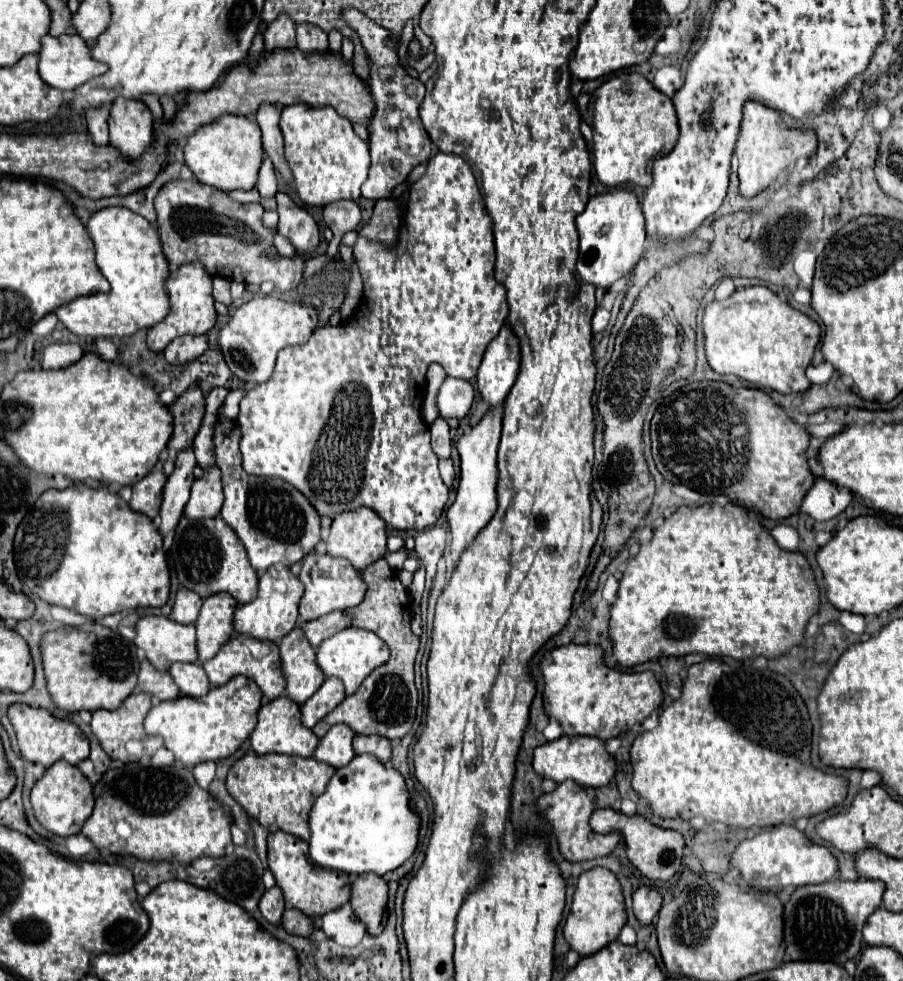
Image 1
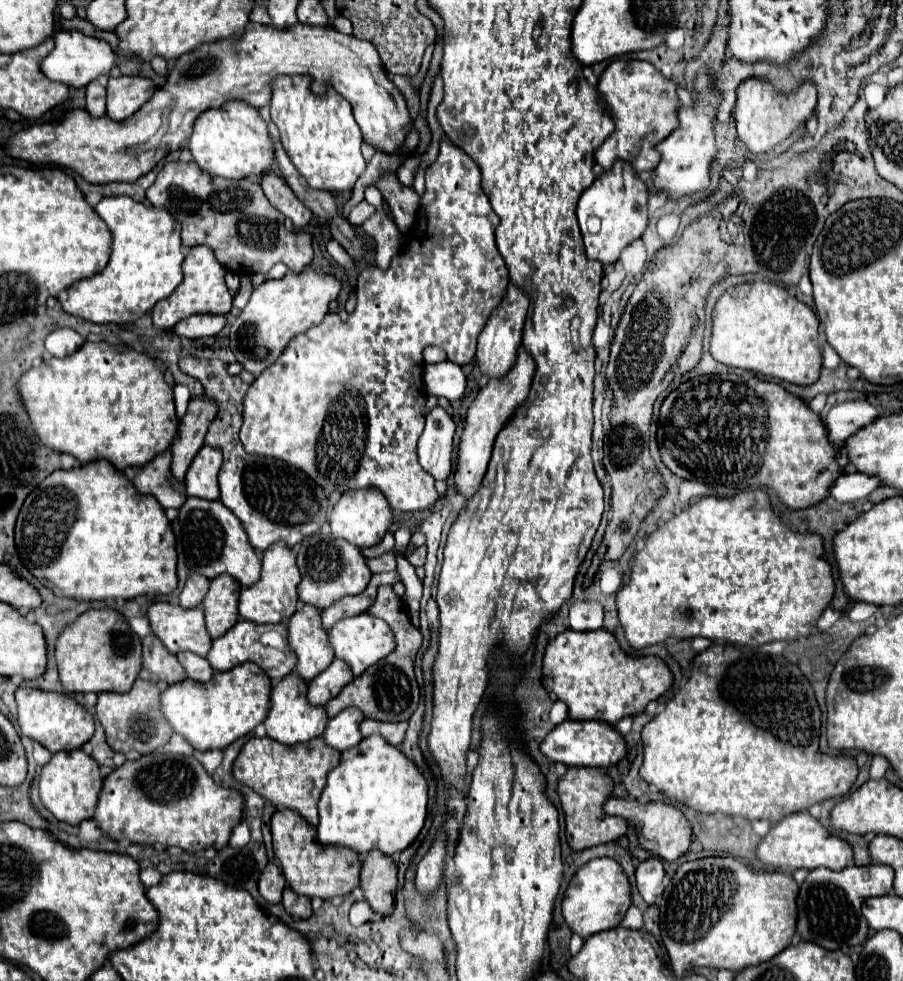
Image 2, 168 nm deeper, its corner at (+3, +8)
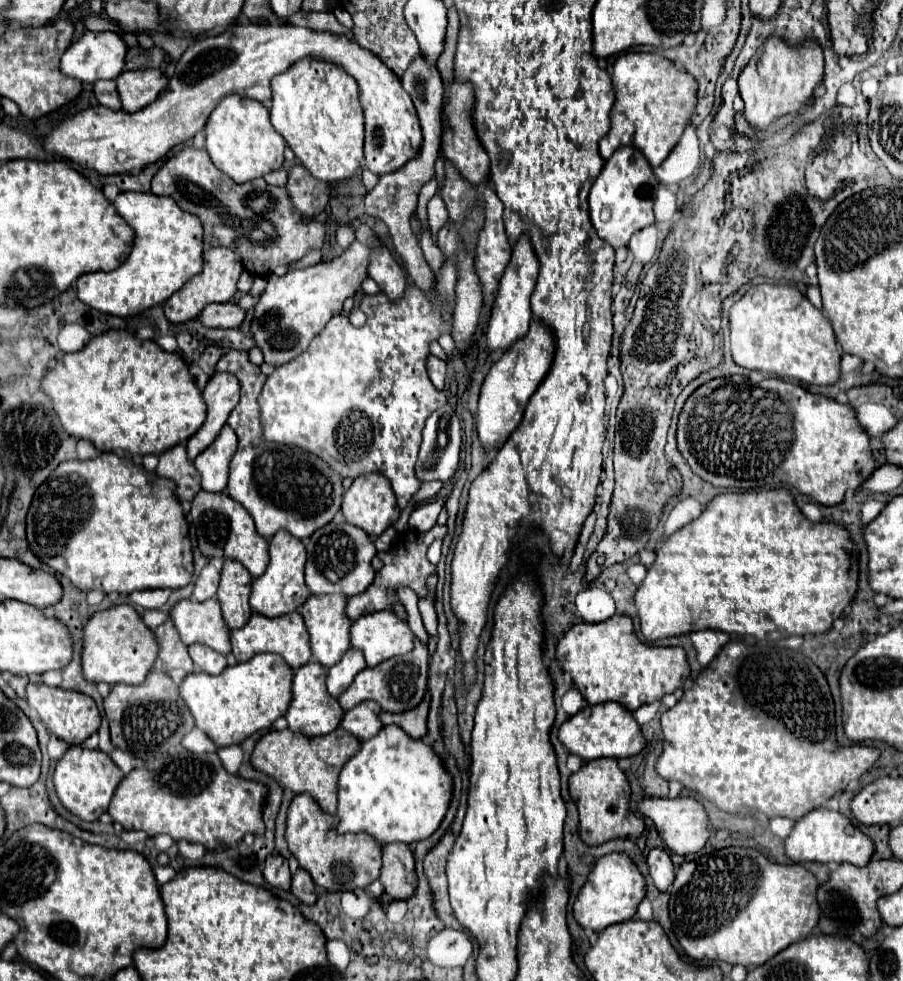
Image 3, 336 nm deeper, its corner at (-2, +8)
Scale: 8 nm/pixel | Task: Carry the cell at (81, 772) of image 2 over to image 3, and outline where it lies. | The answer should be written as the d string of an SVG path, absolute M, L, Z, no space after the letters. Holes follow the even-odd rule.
M82 744L70 746L68 752L58 760L54 772L54 786L60 802L82 820L98 820L100 814L108 810L108 804L124 778L124 772L112 762L112 758L102 750L90 750Z

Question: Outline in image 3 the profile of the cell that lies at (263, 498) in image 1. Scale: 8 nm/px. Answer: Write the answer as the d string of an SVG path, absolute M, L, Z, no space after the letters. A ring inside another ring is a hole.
M230 350L220 358L216 370L232 372L242 384L242 398L228 418L228 424L238 434L238 450L230 464L228 494L250 512L256 522L256 530L264 538L272 538L278 530L288 530L292 536L308 540L340 510L344 494L342 476L336 476L336 472L324 460L318 460L318 456L310 456L310 452L304 454L302 448L262 440L258 396L266 376L250 362L248 352Z

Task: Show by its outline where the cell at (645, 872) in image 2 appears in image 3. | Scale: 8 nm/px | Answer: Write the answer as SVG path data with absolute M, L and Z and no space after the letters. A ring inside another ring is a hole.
M654 848L648 854L648 866L650 866L650 876L656 884L658 890L666 890L674 882L674 864L664 848Z

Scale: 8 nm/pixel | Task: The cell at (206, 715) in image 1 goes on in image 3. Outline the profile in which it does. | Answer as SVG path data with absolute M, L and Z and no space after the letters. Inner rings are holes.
M256 654L250 662L238 662L234 666L228 666L218 676L210 676L206 672L190 672L184 678L184 682L180 684L180 696L188 704L192 716L196 720L196 726L202 728L218 748L222 748L222 746L242 744L256 730L270 728L276 718L286 714L286 708L290 706L292 676L294 676L294 670L286 662L282 662L282 656L278 656L278 654Z

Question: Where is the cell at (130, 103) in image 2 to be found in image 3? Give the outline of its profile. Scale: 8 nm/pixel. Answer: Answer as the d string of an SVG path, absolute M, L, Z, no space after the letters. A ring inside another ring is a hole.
M158 68L146 70L126 70L116 78L118 92L122 98L122 108L126 112L136 112L158 98L166 90L168 78Z

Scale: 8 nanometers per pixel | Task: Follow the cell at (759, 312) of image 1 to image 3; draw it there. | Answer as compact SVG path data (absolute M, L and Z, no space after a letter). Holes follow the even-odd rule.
M758 284L750 286L740 302L736 302L730 310L730 346L732 358L738 366L748 370L768 372L770 376L790 378L806 384L834 384L840 378L840 358L834 330L822 310L814 308L808 298L796 286L784 284Z

